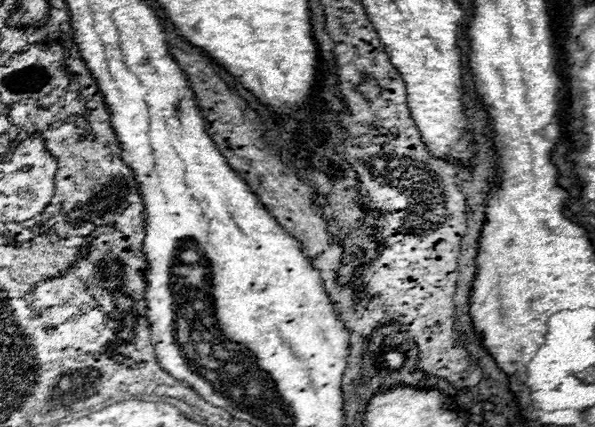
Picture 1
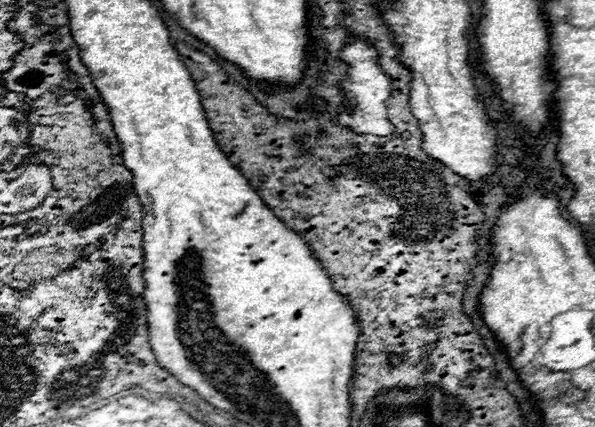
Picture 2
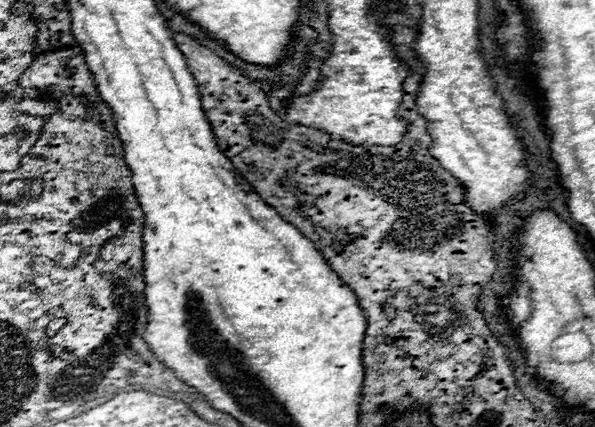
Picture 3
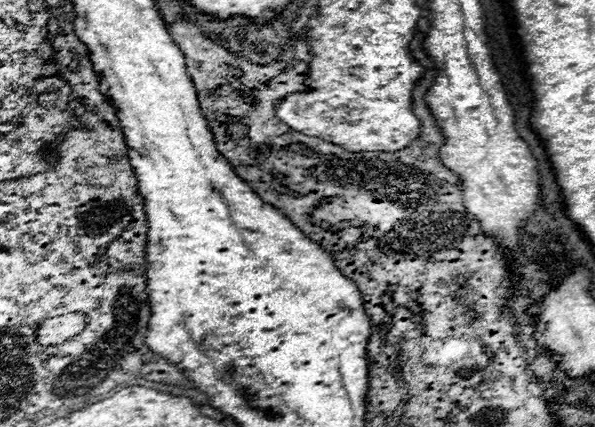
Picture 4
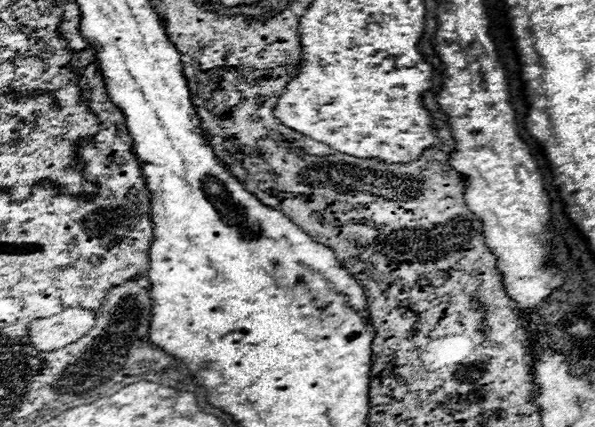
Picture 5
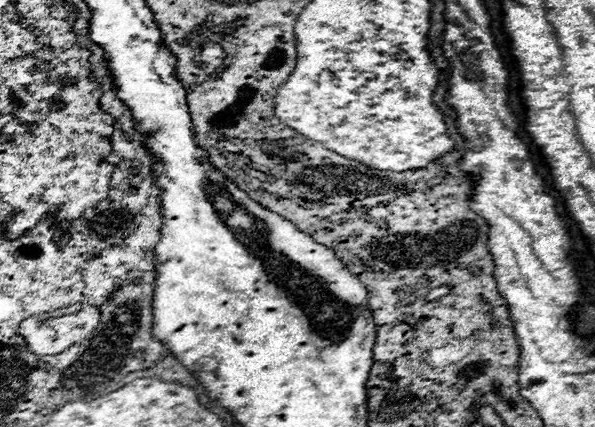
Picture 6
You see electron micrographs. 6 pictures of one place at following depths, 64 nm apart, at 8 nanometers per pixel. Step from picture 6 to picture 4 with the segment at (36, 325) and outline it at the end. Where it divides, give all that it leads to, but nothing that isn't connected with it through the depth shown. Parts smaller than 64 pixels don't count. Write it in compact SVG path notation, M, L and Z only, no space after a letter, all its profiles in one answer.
M62 314L56 318L48 318L38 328L38 340L42 346L54 346L80 334L84 326L86 320L82 314Z

